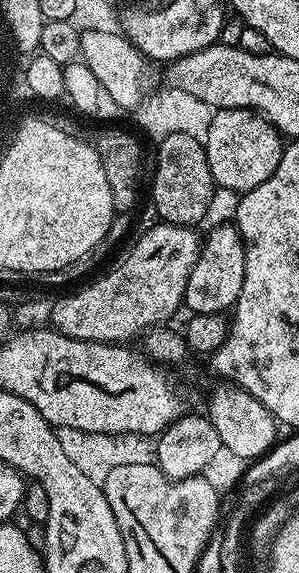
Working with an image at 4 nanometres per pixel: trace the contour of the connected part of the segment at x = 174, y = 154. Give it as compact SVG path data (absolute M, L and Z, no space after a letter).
M179 131L165 136L158 146L155 175L151 178L151 202L162 221L172 222L175 226L194 227L195 222L206 216L207 209L211 206L211 193L217 190L215 180L210 174L204 143Z

